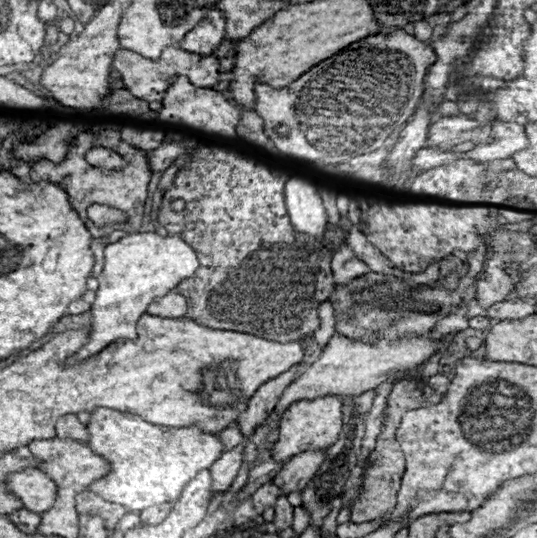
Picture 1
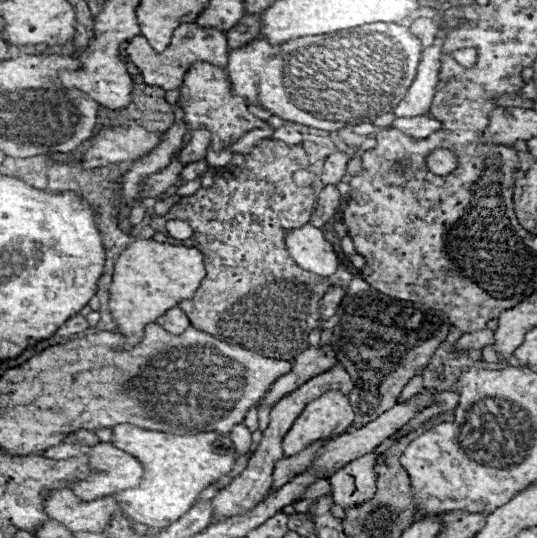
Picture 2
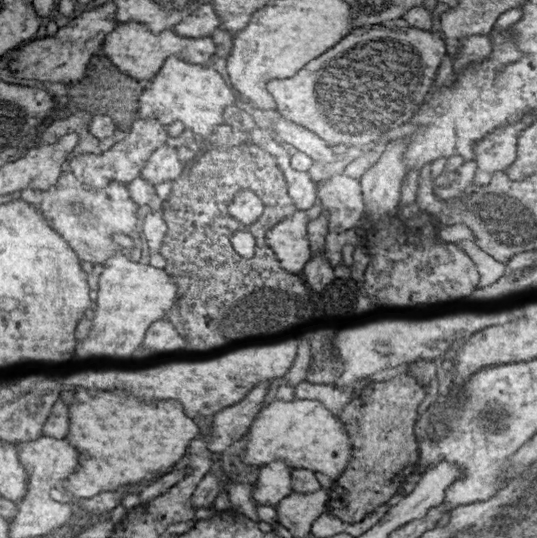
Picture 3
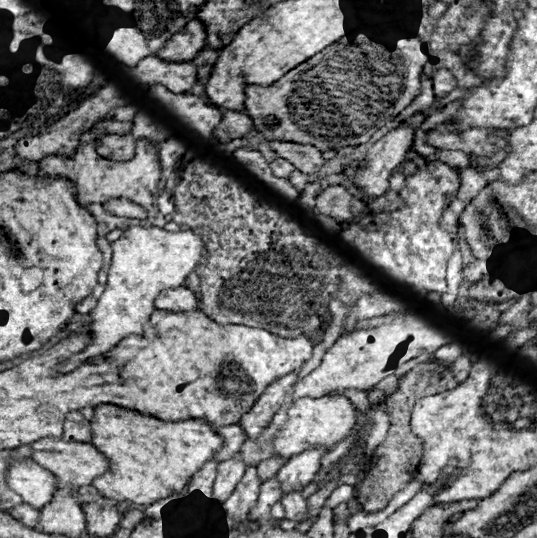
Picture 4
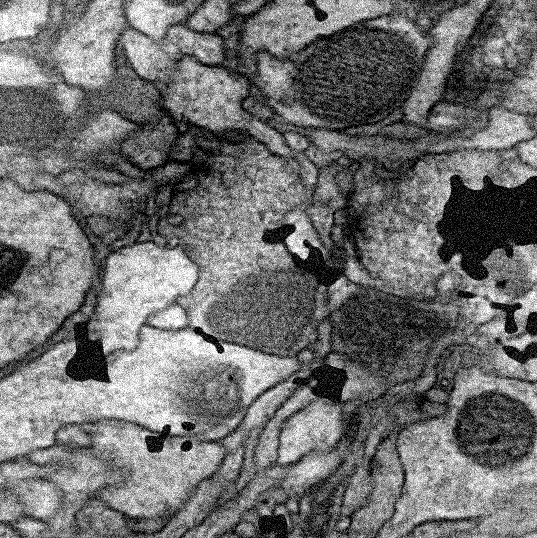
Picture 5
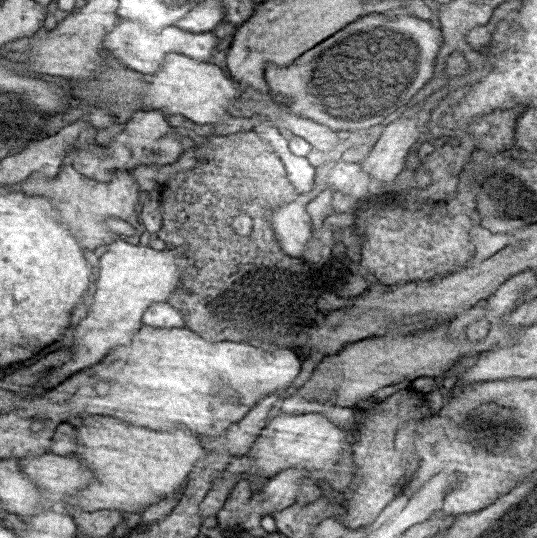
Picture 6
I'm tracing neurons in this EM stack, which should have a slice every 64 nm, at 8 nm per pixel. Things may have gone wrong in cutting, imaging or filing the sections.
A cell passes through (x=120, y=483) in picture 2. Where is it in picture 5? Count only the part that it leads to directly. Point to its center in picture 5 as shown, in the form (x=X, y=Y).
(x=82, y=474)

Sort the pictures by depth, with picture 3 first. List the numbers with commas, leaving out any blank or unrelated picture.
3, 6, 4, 1, 5, 2

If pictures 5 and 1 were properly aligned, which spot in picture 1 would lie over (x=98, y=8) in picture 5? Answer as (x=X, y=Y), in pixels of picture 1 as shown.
(x=95, y=30)

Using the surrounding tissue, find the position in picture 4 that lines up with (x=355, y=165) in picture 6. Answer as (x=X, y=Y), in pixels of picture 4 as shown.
(x=339, y=186)

